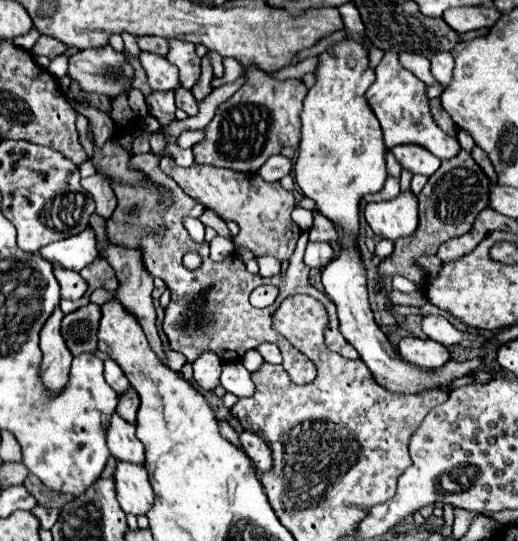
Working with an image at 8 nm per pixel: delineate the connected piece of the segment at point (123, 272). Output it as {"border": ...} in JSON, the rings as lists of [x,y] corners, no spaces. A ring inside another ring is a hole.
{"border":[[[91,215],[91,227],[95,229],[95,233],[99,235],[99,251],[101,255],[109,261],[109,265],[115,269],[115,275],[119,279],[119,289],[115,291],[115,299],[123,305],[123,309],[131,315],[135,315],[135,319],[139,321],[139,325],[143,327],[149,343],[151,343],[151,349],[155,351],[155,355],[159,359],[165,357],[163,353],[163,347],[161,347],[161,339],[157,335],[157,327],[155,327],[155,307],[153,307],[153,299],[151,299],[151,291],[153,291],[153,277],[147,273],[147,269],[143,267],[143,261],[141,261],[141,253],[139,251],[127,251],[123,247],[117,247],[117,245],[109,245],[107,243],[107,233],[105,233],[105,219],[99,217],[99,215]]]}

